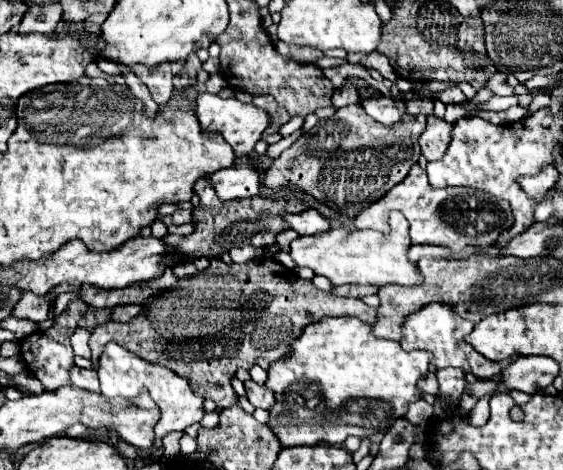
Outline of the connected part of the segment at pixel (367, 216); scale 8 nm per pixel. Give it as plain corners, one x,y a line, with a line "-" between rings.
418,164
412,166
406,180
402,180
402,184
396,184
380,200
376,200
368,208
364,208
356,216
354,226
358,230
372,228
378,232
390,232
388,216
392,210
400,210
406,216
406,220
410,222
412,244
444,246
452,252
454,258
468,246
472,246
476,250
486,250
488,244
482,244
482,248
478,248
478,244
474,244
474,240
496,240
502,230
512,226
512,210
504,200
498,200
480,190
468,190
468,188
434,190
428,186
426,170
422,170

